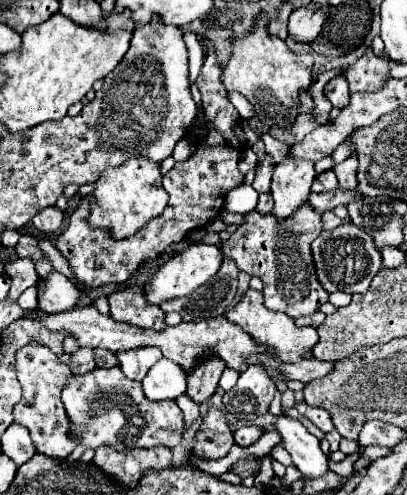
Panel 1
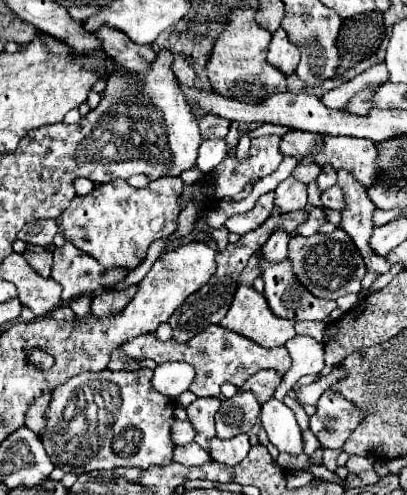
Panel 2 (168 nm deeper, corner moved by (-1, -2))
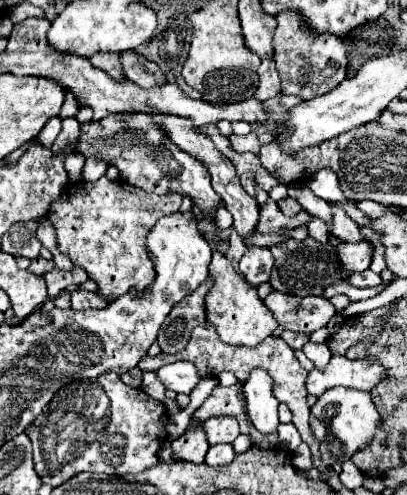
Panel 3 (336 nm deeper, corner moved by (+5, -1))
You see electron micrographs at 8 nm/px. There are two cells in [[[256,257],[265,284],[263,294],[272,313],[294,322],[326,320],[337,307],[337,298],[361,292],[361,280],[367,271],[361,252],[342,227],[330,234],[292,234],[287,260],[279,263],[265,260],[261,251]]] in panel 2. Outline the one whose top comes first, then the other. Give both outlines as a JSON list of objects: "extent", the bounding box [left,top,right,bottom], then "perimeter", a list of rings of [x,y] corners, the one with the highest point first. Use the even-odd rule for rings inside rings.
[{"extent":[287,227,367,301],"perimeter":[[[342,227],[330,234],[292,234],[287,260],[291,263],[296,280],[306,287],[307,292],[334,301],[345,294],[361,292],[361,280],[367,271],[361,252]]]},{"extent":[256,251,337,322],"perimeter":[[[261,251],[257,252],[256,257],[258,259],[259,268],[261,269],[261,277],[265,284],[263,294],[275,316],[294,322],[323,321],[326,320],[331,312],[337,307],[337,303],[334,300],[318,298],[310,294],[310,292],[307,292],[306,287],[302,286],[292,273],[289,260],[271,263],[265,260],[265,257],[262,257]]]}]

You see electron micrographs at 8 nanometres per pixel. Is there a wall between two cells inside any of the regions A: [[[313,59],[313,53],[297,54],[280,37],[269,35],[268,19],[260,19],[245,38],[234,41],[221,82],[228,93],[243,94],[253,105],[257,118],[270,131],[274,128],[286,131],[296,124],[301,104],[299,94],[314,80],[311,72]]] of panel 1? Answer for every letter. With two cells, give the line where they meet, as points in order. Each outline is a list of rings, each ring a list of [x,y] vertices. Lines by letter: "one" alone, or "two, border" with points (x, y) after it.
A: one

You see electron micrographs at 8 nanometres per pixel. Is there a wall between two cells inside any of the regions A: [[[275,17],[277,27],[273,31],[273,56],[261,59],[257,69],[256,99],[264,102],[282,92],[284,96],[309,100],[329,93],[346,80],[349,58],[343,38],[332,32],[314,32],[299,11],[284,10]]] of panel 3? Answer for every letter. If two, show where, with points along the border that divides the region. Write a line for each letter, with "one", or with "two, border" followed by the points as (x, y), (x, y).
A: two, border (272, 56), (275, 60), (275, 67), (280, 75), (281, 91)

